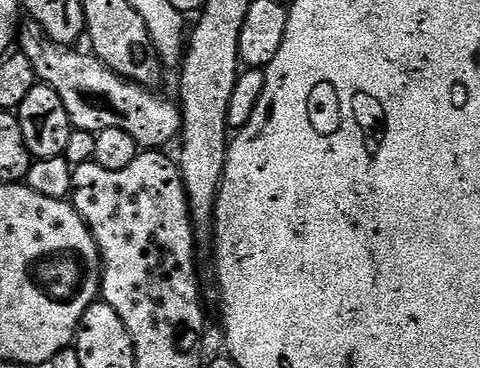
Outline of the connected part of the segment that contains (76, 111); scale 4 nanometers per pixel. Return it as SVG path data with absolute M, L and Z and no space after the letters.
M28 19L27 21L21 22L20 29L18 32L18 51L19 54L25 55L26 57L30 57L30 65L34 65L34 73L36 74L37 80L39 82L46 84L50 89L54 89L54 93L58 93L58 97L62 97L62 105L66 105L66 113L70 117L70 121L72 122L73 128L77 131L91 131L93 133L97 131L105 131L106 129L122 129L122 133L130 133L130 137L134 137L134 141L136 142L137 148L140 149L164 149L167 148L167 143L175 144L177 142L178 136L181 134L183 125L184 125L184 117L183 114L177 106L175 102L172 103L168 99L163 99L162 96L156 95L155 90L142 87L138 83L131 83L128 79L122 78L118 73L114 73L114 69L110 69L105 65L105 63L100 60L94 54L85 53L83 55L82 52L76 51L80 49L73 49L72 47L61 47L59 43L55 43L47 33L42 29L42 25L38 25L38 21L34 21L33 19Z

